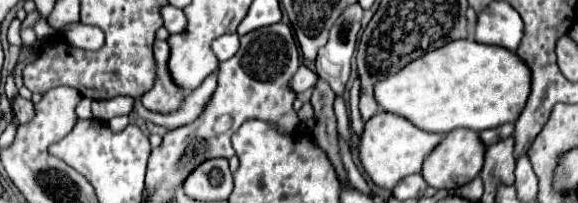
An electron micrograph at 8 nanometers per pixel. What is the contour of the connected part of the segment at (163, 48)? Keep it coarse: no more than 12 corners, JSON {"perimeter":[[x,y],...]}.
{"perimeter":[[168,41],[154,43],[156,85],[142,95],[146,109],[174,113],[186,93],[168,71]]}

